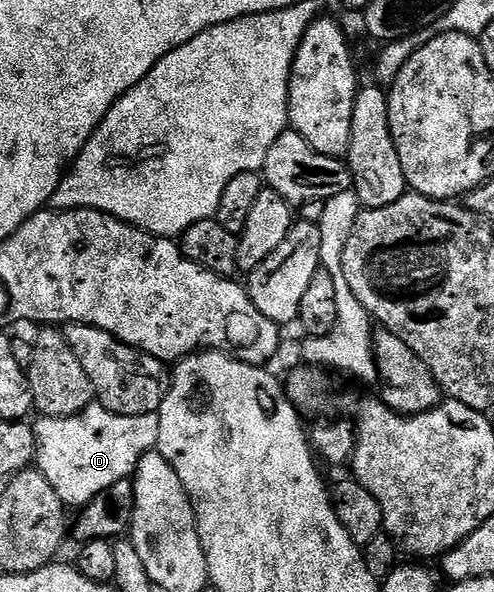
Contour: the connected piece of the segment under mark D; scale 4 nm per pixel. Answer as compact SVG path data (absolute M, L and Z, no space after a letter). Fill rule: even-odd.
M92 402L85 407L80 414L73 417L45 417L41 416L37 418L37 422L32 423L32 430L34 432L35 445L36 445L36 467L40 472L49 480L49 484L53 485L53 490L57 494L58 498L62 500L64 507L81 508L89 500L93 500L94 496L100 495L101 492L109 489L115 483L126 481L135 471L139 465L140 460L151 451L154 451L160 440L160 416L158 413L146 413L144 416L121 416L119 413L111 413L108 409L104 408L98 402Z

